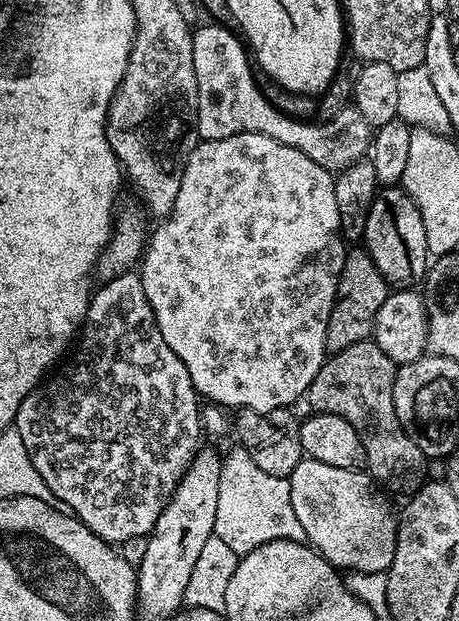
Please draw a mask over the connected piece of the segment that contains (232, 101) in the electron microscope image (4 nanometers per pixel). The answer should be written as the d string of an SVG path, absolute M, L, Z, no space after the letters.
M212 24L194 31L191 39L193 40L193 72L197 72L199 136L202 141L225 140L229 136L238 134L264 134L281 144L289 144L289 148L297 148L297 152L305 152L305 156L309 156L313 164L321 164L321 168L332 172L349 168L368 157L373 146L373 127L365 120L365 116L361 116L361 112L355 110L354 105L347 104L344 110L337 111L332 116L331 122L300 120L285 116L263 95L260 83L255 83L256 71L253 69L248 47L241 41L238 33L230 34L225 27Z

